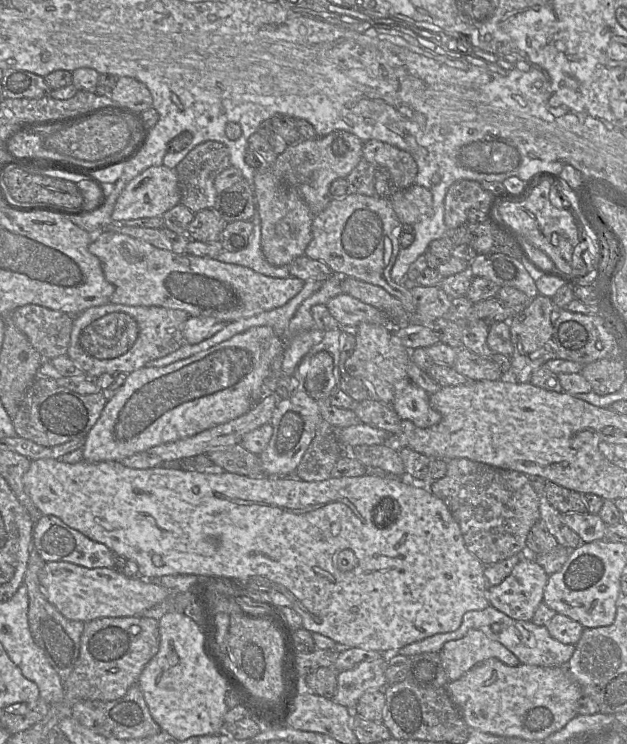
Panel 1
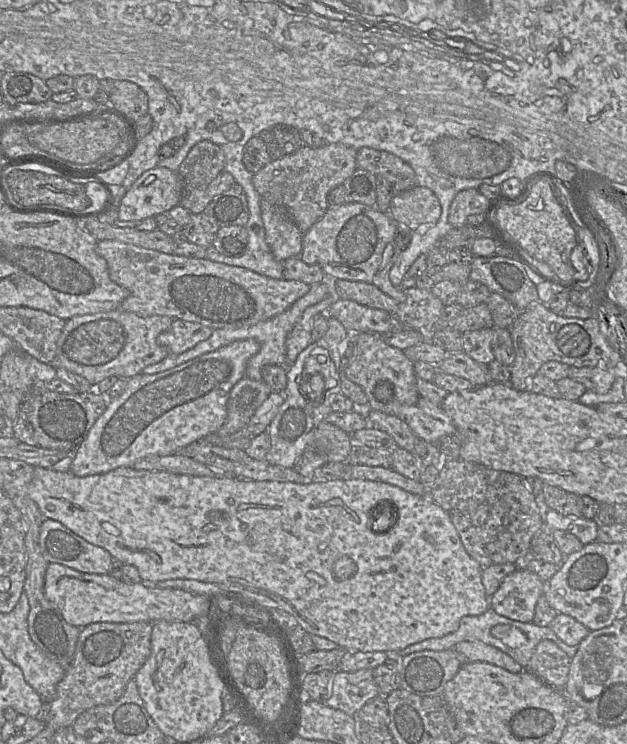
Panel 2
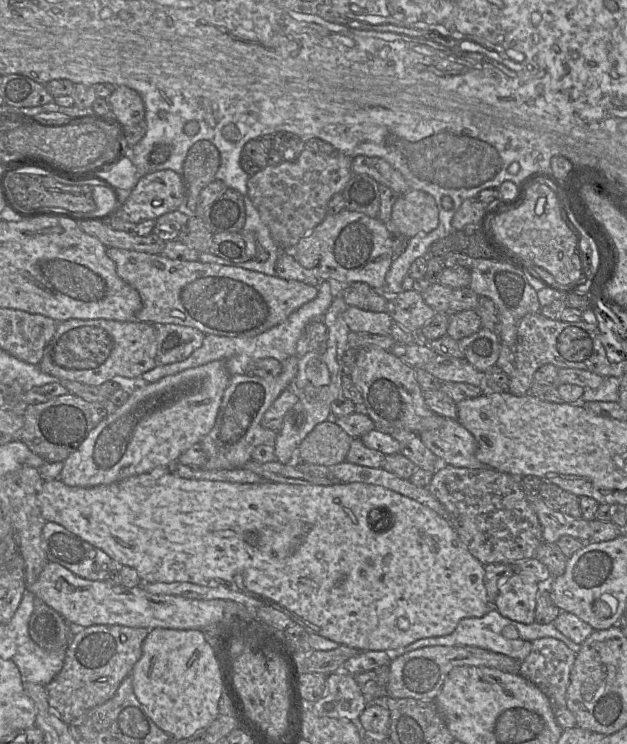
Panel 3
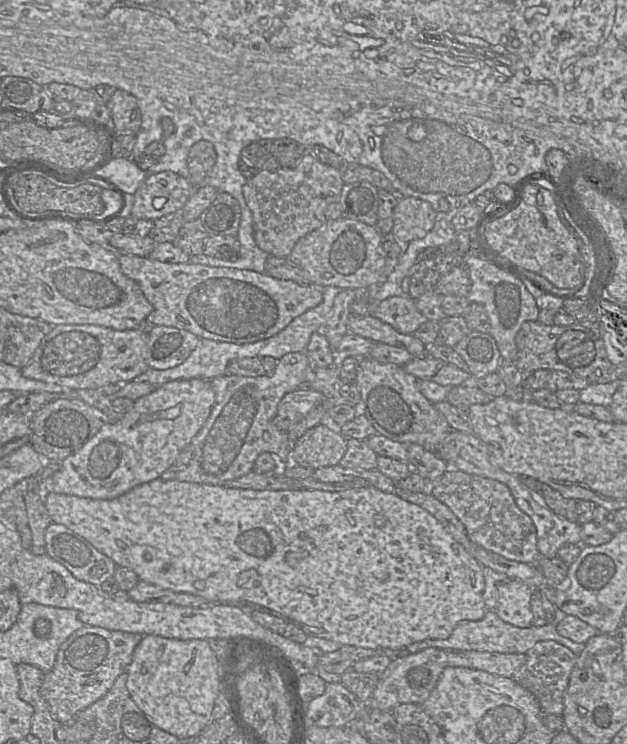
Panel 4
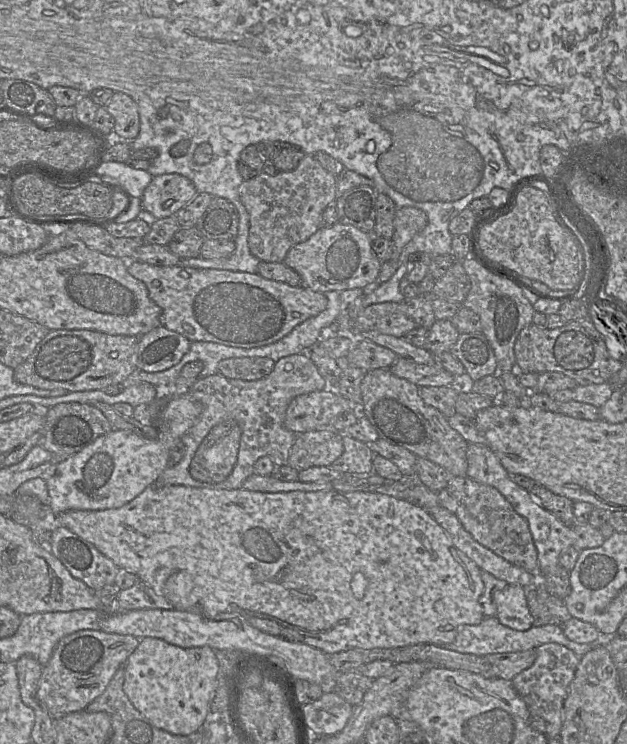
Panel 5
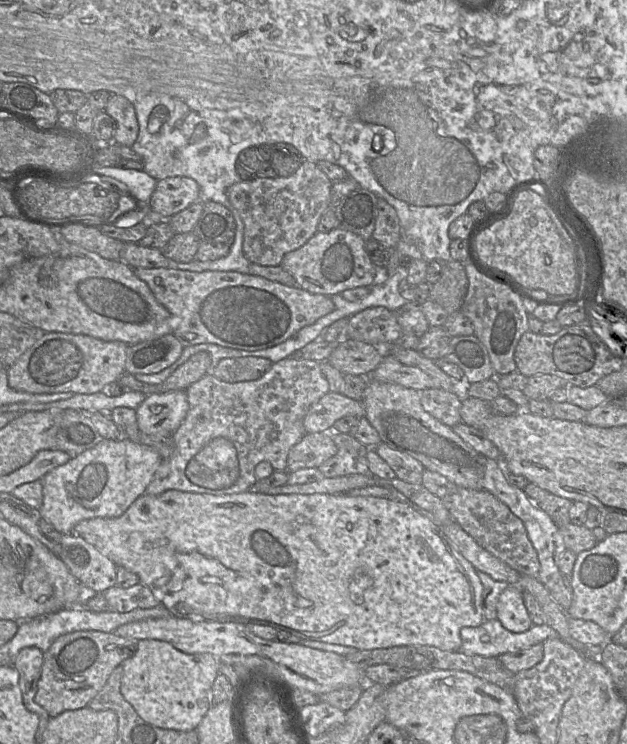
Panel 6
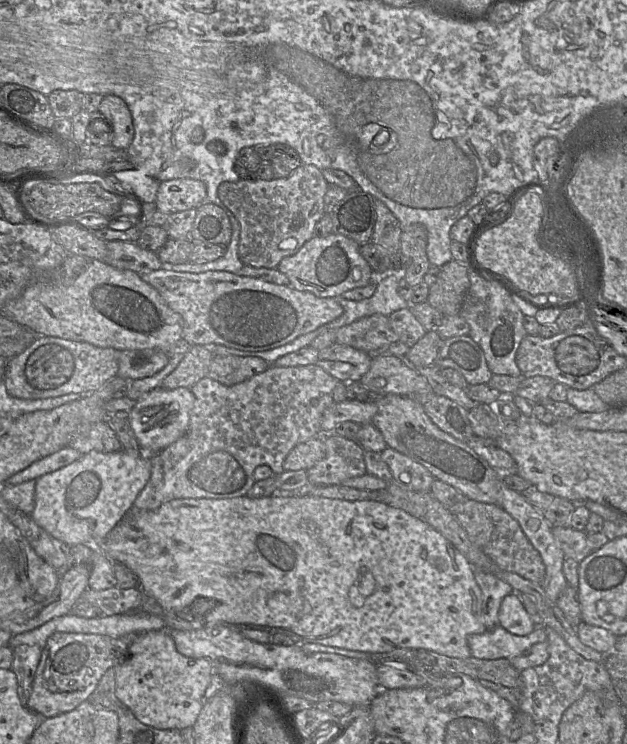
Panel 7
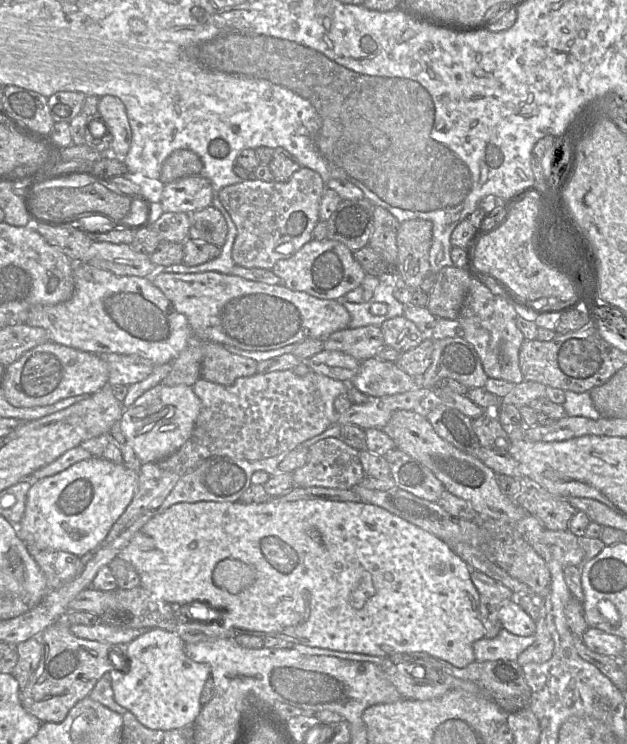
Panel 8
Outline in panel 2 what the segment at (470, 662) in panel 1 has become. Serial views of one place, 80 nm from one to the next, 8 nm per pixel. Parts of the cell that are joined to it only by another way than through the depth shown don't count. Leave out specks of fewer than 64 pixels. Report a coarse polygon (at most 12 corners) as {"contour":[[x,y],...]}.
{"contour":[[479,640],[453,649],[468,662],[487,662],[512,673],[524,670],[512,657]]}

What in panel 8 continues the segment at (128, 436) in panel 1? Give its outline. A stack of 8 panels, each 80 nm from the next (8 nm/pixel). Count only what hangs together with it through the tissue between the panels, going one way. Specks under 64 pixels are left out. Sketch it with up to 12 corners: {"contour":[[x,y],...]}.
{"contour":[[92,457],[32,484],[17,526],[81,557],[131,503],[139,473]]}

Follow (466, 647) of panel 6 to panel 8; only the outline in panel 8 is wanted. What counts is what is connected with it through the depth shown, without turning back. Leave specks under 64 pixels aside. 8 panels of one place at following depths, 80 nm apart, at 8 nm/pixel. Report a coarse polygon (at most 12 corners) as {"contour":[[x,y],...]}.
{"contour":[[502,628],[473,643],[477,661],[513,660],[535,641]]}

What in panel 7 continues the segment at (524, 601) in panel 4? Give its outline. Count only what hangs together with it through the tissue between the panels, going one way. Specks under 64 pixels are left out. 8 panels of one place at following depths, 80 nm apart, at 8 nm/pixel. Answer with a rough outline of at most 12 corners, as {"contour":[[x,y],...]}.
{"contour":[[516,592],[503,598],[499,625],[518,636],[536,627]]}

